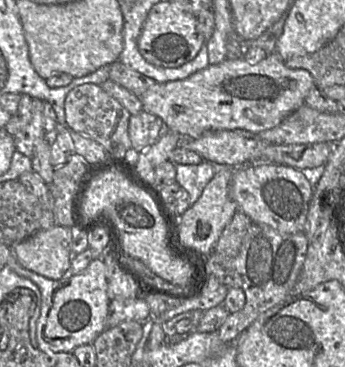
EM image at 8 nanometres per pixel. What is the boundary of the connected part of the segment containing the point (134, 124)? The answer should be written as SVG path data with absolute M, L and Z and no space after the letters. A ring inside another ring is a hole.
M141 111L129 119L129 138L133 153L140 153L152 146L164 132L165 124L156 115Z

